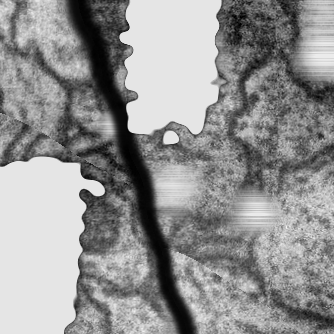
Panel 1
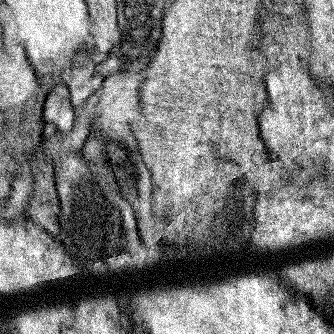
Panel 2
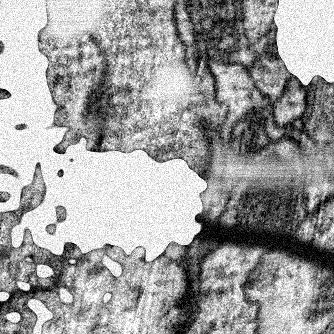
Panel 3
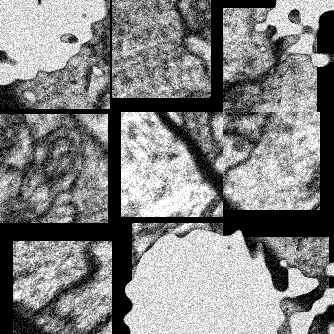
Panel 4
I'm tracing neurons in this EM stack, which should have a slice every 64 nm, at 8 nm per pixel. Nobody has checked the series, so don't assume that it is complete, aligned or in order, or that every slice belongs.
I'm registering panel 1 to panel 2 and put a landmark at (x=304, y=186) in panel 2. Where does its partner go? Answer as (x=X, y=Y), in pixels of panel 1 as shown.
(x=320, y=152)

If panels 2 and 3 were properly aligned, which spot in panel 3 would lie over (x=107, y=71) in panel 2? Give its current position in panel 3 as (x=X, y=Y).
(x=247, y=64)

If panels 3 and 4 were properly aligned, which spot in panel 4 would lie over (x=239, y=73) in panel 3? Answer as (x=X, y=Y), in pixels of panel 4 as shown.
(x=8, y=189)

